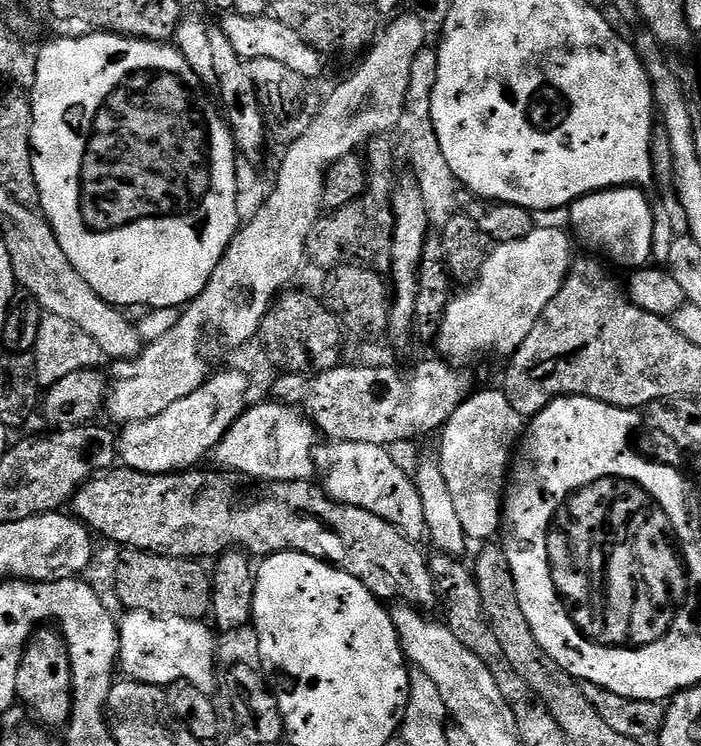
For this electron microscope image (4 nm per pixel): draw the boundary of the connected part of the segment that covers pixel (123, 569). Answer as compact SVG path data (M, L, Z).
M128 550L116 564L116 596L129 612L204 620L212 611L212 577L203 563Z

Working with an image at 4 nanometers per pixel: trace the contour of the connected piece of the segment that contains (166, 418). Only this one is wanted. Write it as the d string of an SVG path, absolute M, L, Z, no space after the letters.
M220 372L217 376L216 373L209 375L202 387L194 390L194 394L186 394L186 398L174 402L170 410L162 410L162 414L142 422L123 425L118 436L119 459L123 467L149 472L151 476L195 469L199 460L207 456L209 459L210 453L220 445L220 439L249 407L246 373Z

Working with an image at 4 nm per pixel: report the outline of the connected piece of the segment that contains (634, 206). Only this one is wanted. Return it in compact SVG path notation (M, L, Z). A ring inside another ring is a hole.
M636 186L605 188L602 192L591 192L570 205L572 213L571 231L575 239L593 248L605 261L613 260L627 270L645 267L652 260L654 242L654 209L648 205L641 189Z

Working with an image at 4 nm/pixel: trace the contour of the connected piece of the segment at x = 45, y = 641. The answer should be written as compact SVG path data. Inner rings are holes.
M37 627L28 640L18 666L15 695L19 703L48 730L62 727L74 713L72 659L64 636L55 627Z

